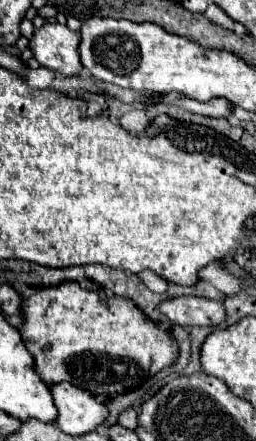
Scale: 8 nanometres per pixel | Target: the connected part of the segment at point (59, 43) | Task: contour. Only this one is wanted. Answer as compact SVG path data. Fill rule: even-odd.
M47 23L35 29L29 47L35 59L47 69L63 75L79 75L83 69L79 59L79 31L71 31L67 25Z

